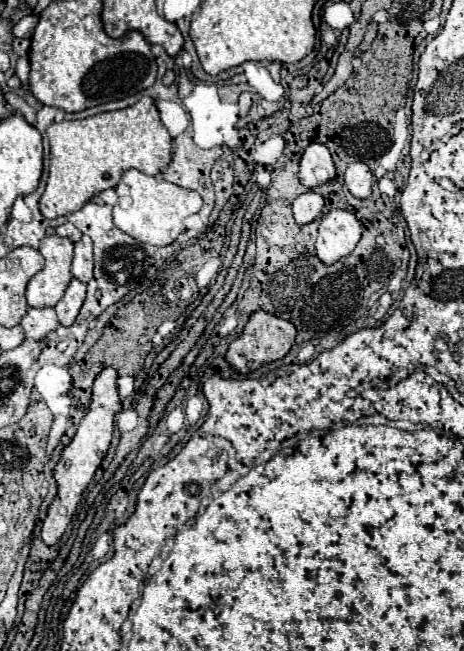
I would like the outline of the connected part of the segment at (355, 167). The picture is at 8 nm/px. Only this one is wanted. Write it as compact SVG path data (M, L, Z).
M354 162L344 172L344 184L356 198L368 198L372 194L374 176L364 162Z

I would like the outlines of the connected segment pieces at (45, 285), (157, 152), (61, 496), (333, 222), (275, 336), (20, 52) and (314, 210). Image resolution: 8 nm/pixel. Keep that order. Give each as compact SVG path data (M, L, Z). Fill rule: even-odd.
M58 234L44 236L38 250L46 258L46 264L30 278L26 288L26 300L32 308L54 306L64 296L64 290L72 280L70 264L74 244L70 240Z
M142 96L134 106L102 112L84 120L64 120L48 128L50 174L40 198L44 218L58 218L82 208L94 194L118 184L120 176L136 168L148 176L158 176L170 162L172 136L160 122L154 100Z
M112 366L104 368L96 380L94 380L94 386L92 386L92 402L90 402L90 410L88 414L80 420L78 424L78 430L74 434L74 438L70 440L68 446L64 446L62 450L62 456L60 456L60 462L56 464L54 468L54 480L58 484L58 494L56 498L52 500L52 504L48 506L48 512L46 512L46 518L44 518L44 524L42 524L42 540L52 546L56 544L56 540L64 534L64 530L68 528L70 524L70 518L74 516L76 508L78 508L78 502L80 502L80 496L84 492L84 488L88 486L88 482L92 480L96 468L100 466L102 458L106 456L106 450L110 446L110 440L112 440L112 432L114 432L114 416L116 412L120 412L120 398L118 398L118 390L116 390L116 370Z
M330 210L326 218L320 220L316 254L324 264L334 264L354 250L360 236L362 226L354 214L346 210Z
M258 310L258 312L252 312L242 334L230 342L228 346L228 352L226 352L226 360L230 362L230 366L242 374L248 374L256 368L260 368L262 364L268 364L268 362L274 362L282 356L288 354L288 350L294 346L294 340L296 340L296 326L288 320L282 320L274 314L268 314L264 310Z
M15 38L12 42L12 50L18 57L28 59L30 52L30 39Z
M304 192L300 194L294 202L292 202L292 212L294 212L294 220L304 226L308 222L312 222L324 208L324 198L318 192Z

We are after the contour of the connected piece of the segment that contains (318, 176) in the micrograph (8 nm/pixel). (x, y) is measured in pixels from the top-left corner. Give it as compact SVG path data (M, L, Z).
M310 142L300 160L300 182L306 188L316 188L324 182L334 180L336 170L330 150L322 142Z

